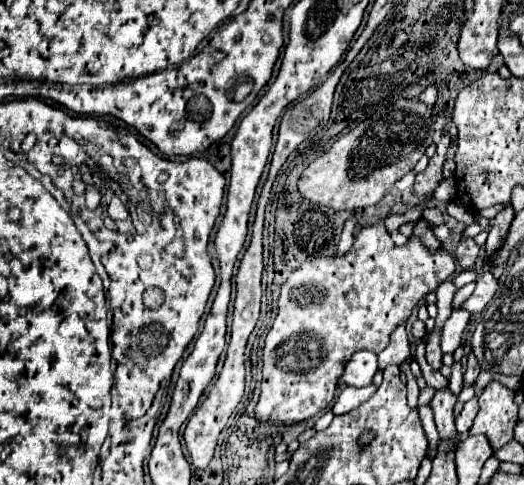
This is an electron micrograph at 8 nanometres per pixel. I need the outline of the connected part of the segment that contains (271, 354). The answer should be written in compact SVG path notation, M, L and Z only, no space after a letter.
M376 223L376 225L370 225L370 227L364 227L356 239L354 239L354 245L352 249L344 255L344 257L318 257L318 259L310 259L306 261L298 271L294 271L288 281L282 285L282 293L280 293L280 299L278 299L278 315L274 319L274 325L272 329L268 331L266 335L266 345L264 345L264 353L262 353L262 393L260 393L260 399L258 399L258 405L256 405L256 417L262 419L262 421L272 421L272 423L296 423L296 421L306 421L314 415L318 415L320 411L324 411L328 407L328 403L334 399L334 391L336 391L336 383L340 379L340 375L344 373L346 369L346 363L350 361L350 357L356 353L356 351L372 351L372 353L380 353L386 345L388 345L388 339L390 339L390 333L394 331L394 327L400 323L400 321L406 321L414 309L414 305L420 301L422 295L434 291L444 279L448 279L454 271L456 271L456 261L450 253L446 253L444 249L436 251L436 253L430 253L428 249L424 249L420 245L418 239L410 239L406 245L394 249L398 245L394 245L394 241L390 239L384 223Z

